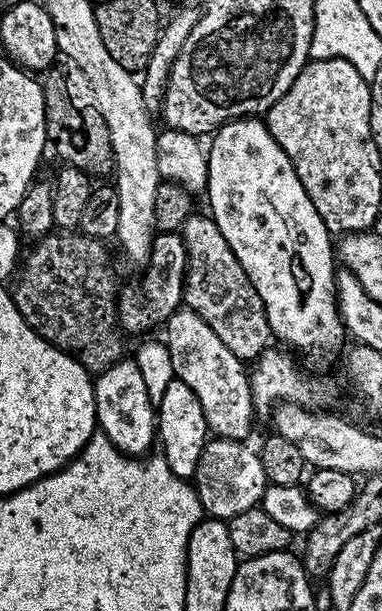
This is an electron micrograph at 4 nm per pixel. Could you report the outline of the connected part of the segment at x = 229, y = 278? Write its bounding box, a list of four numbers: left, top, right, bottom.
[180,215,272,363]

